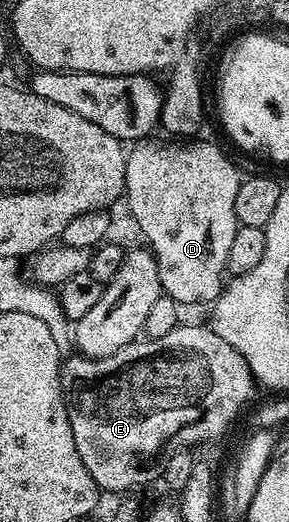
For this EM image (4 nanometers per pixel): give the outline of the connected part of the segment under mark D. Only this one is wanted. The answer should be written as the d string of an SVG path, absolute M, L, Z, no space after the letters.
M147 137L137 140L127 150L126 153L126 190L124 192L124 203L130 206L130 215L134 218L136 226L142 230L145 242L156 257L156 265L160 269L160 281L165 294L170 295L179 305L186 303L206 303L213 304L214 300L222 294L224 280L227 278L228 272L226 262L228 261L228 249L232 249L232 237L236 237L239 229L239 221L236 217L236 189L240 182L240 174L234 168L234 163L217 147L214 143L194 143L198 141L178 141L182 143L165 143L162 139L154 139L155 137Z

